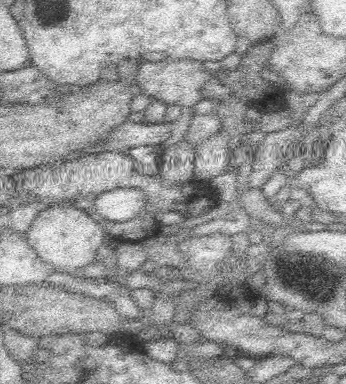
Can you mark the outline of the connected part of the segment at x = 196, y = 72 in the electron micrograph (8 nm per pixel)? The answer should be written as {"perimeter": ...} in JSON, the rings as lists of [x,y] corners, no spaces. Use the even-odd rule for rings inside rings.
{"perimeter":[[[165,59],[165,61],[149,61],[139,65],[135,80],[141,92],[150,98],[157,98],[162,103],[179,105],[184,108],[191,108],[198,101],[203,100],[203,87],[213,77],[213,71],[205,69],[201,60],[193,59]]]}

